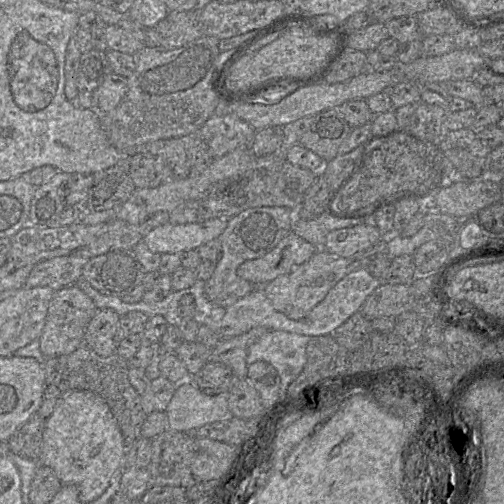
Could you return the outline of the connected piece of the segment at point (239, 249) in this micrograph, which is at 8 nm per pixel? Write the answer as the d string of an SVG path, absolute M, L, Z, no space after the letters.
M254 207L228 219L227 226L219 237L222 251L211 277L205 282L207 299L220 307L227 308L250 294L256 287L237 275L238 267L248 260L266 255L293 231L295 211L286 207Z

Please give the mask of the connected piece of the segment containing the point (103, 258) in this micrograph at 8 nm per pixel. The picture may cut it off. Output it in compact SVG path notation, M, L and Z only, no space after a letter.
M113 250L87 261L81 278L101 294L124 297L147 273L133 250Z

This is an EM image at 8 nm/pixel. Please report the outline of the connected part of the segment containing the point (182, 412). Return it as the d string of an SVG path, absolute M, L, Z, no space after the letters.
M185 380L178 384L165 409L165 414L167 430L178 432L188 432L210 423L228 420L234 417L228 407L227 394L216 396L205 395L190 380Z

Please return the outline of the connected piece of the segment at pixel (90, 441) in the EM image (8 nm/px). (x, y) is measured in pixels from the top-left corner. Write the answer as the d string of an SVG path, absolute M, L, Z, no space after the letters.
M72 390L58 399L45 424L39 464L52 468L63 485L75 485L81 502L95 501L106 491L124 456L121 430L102 397L91 391Z

